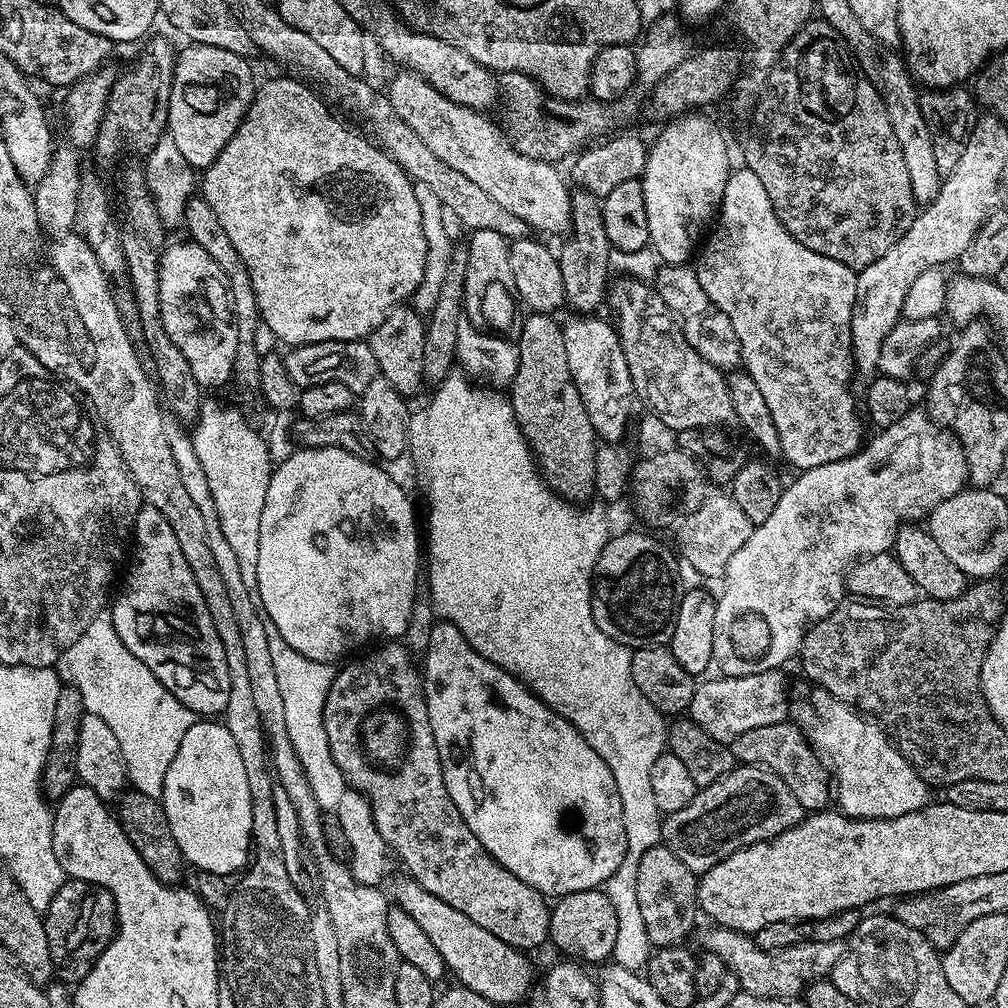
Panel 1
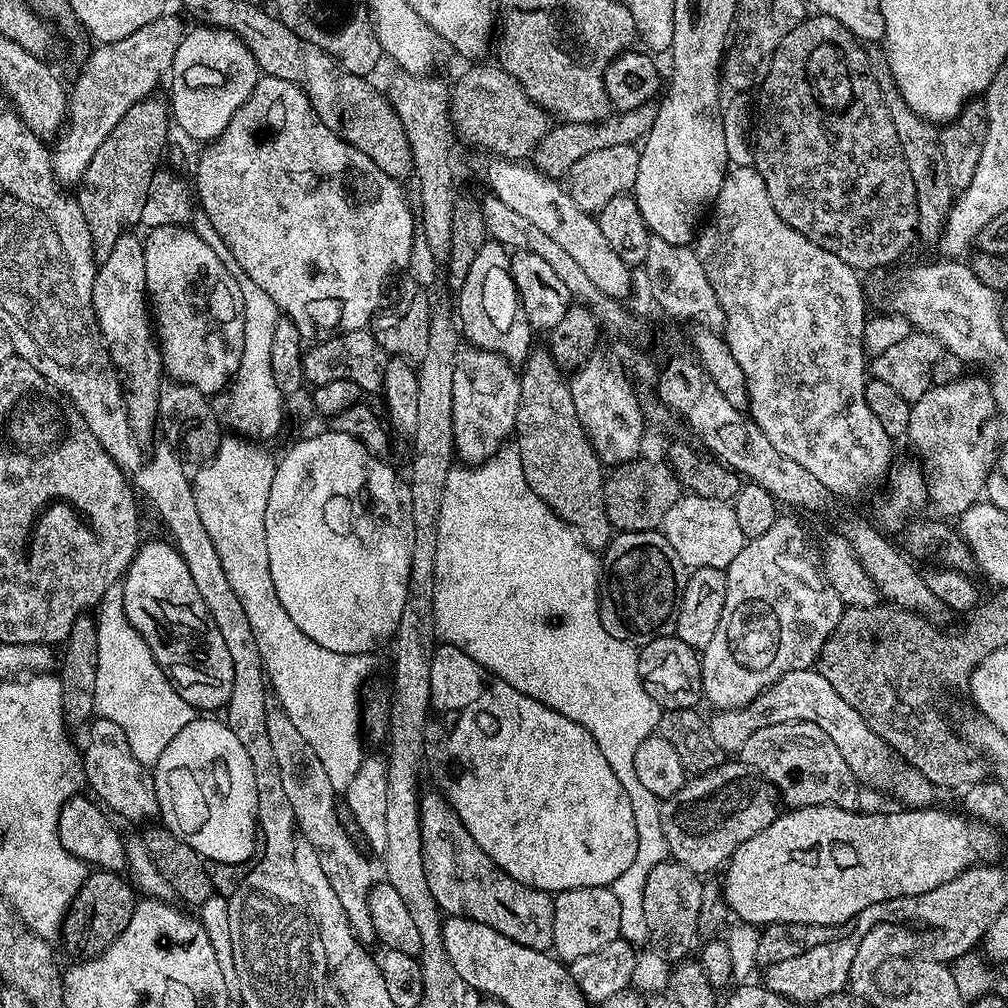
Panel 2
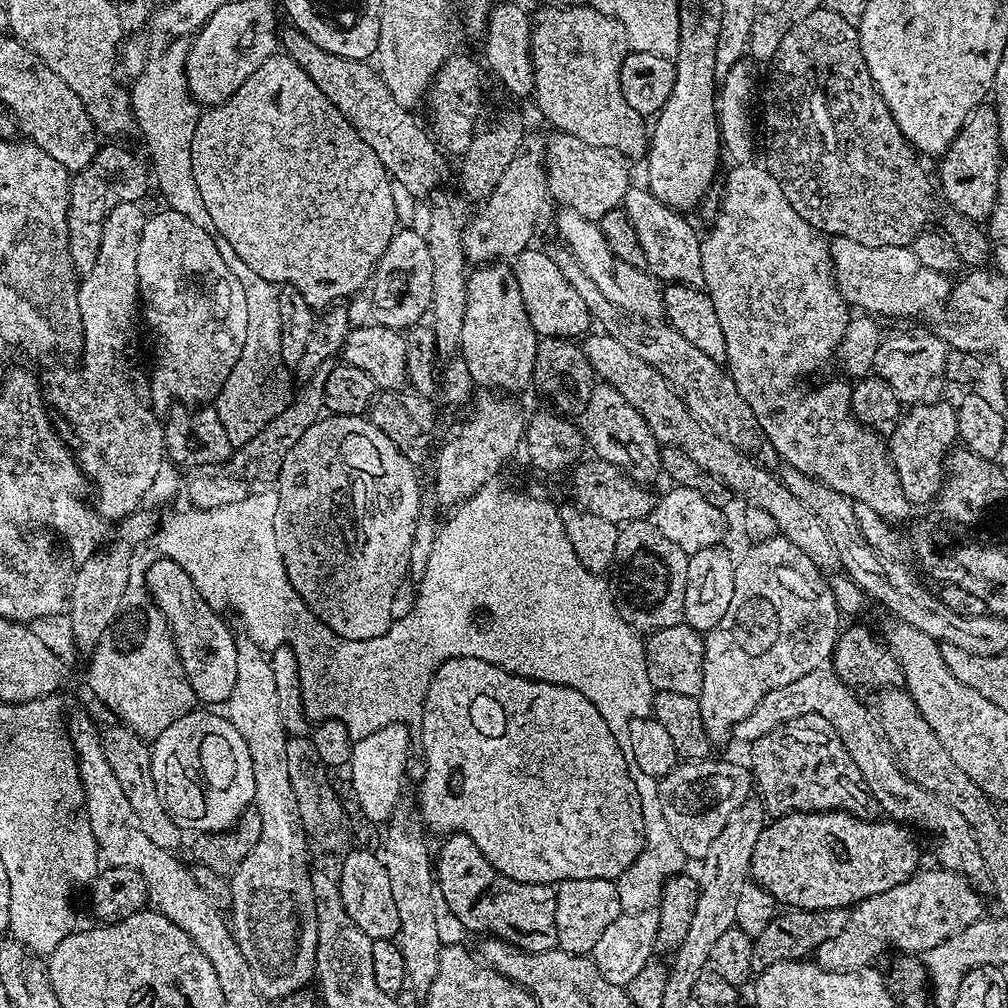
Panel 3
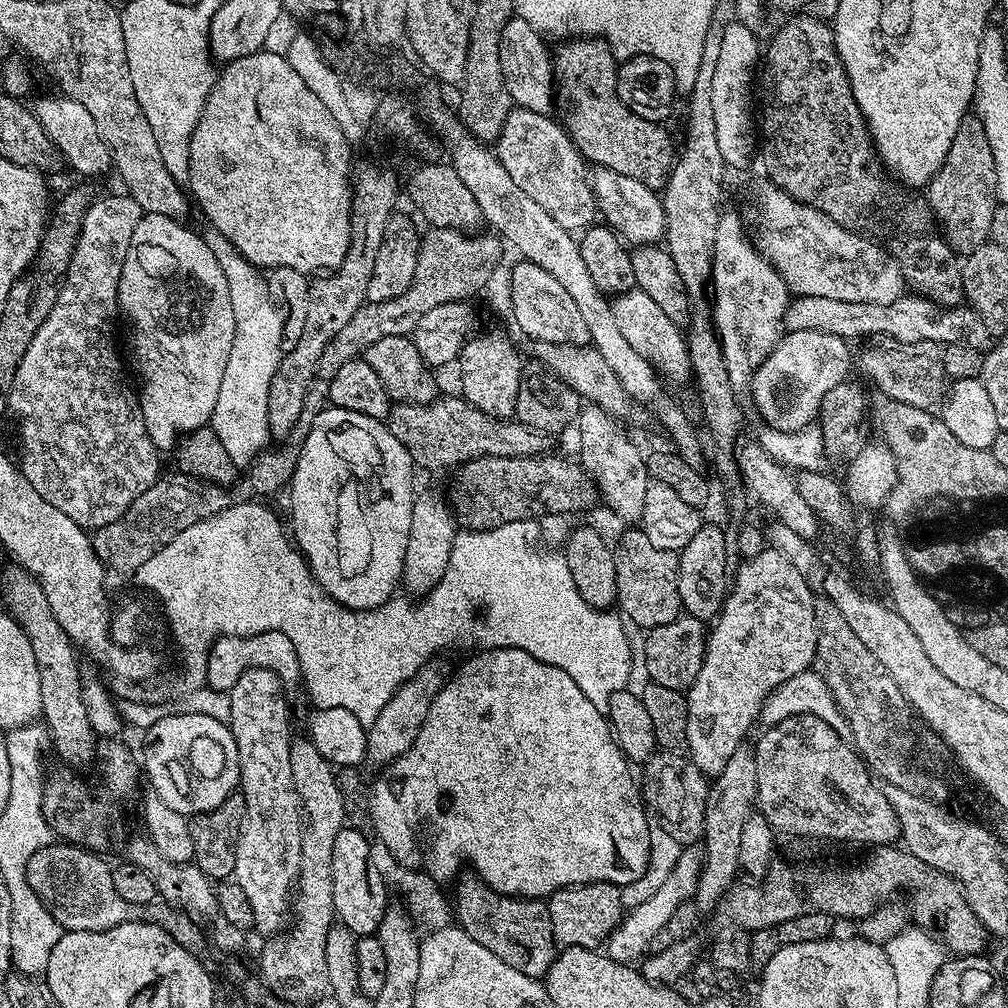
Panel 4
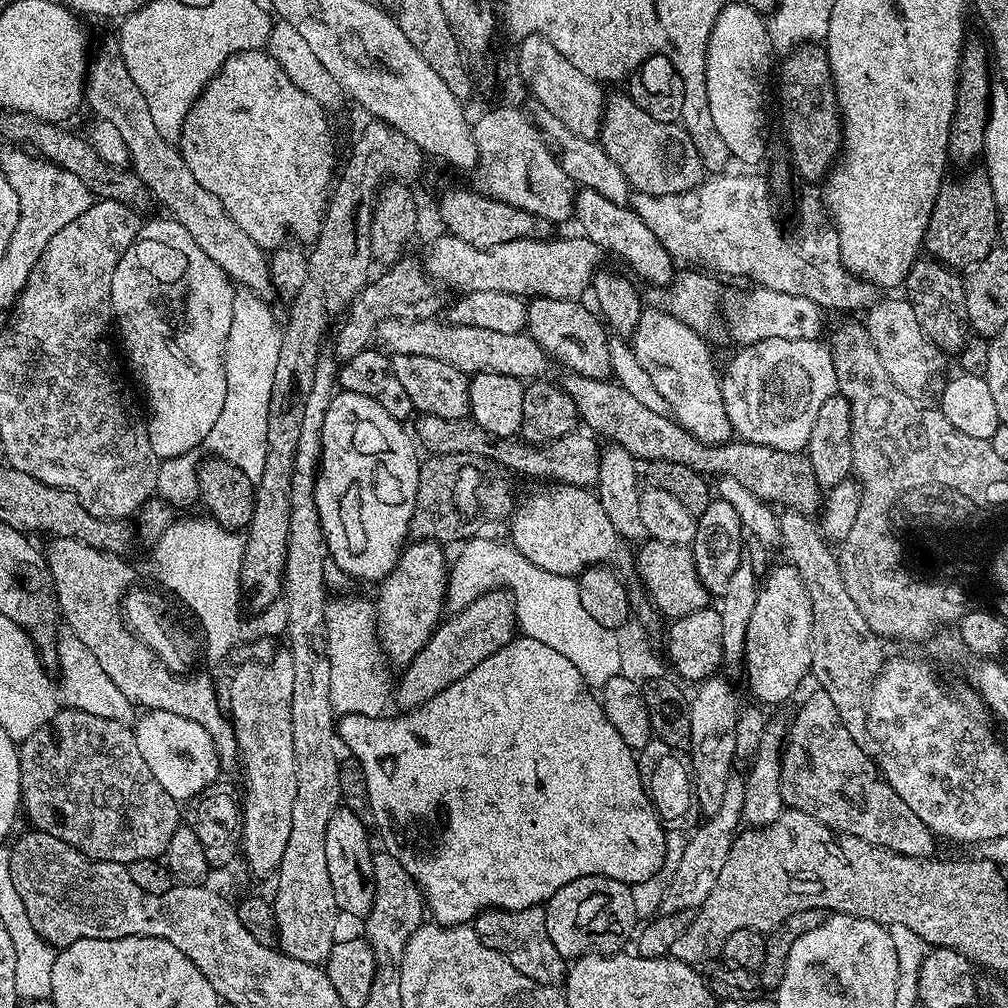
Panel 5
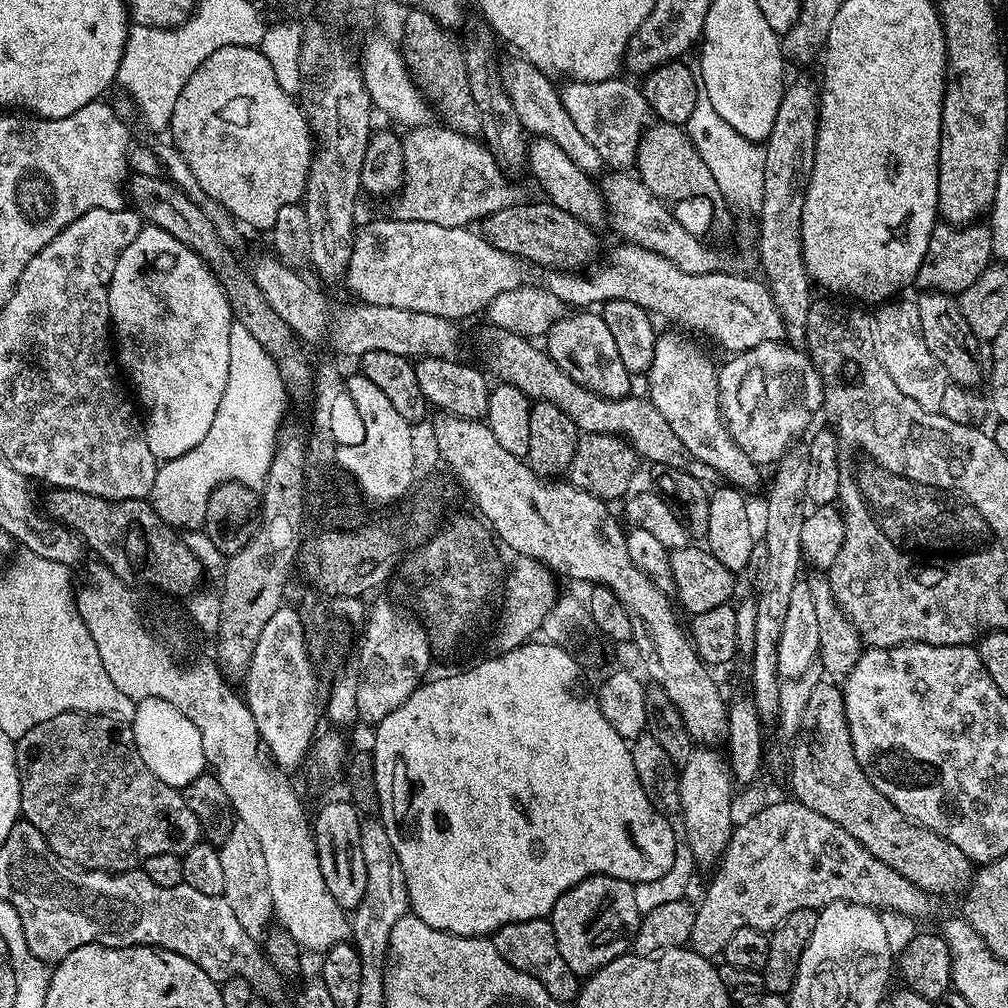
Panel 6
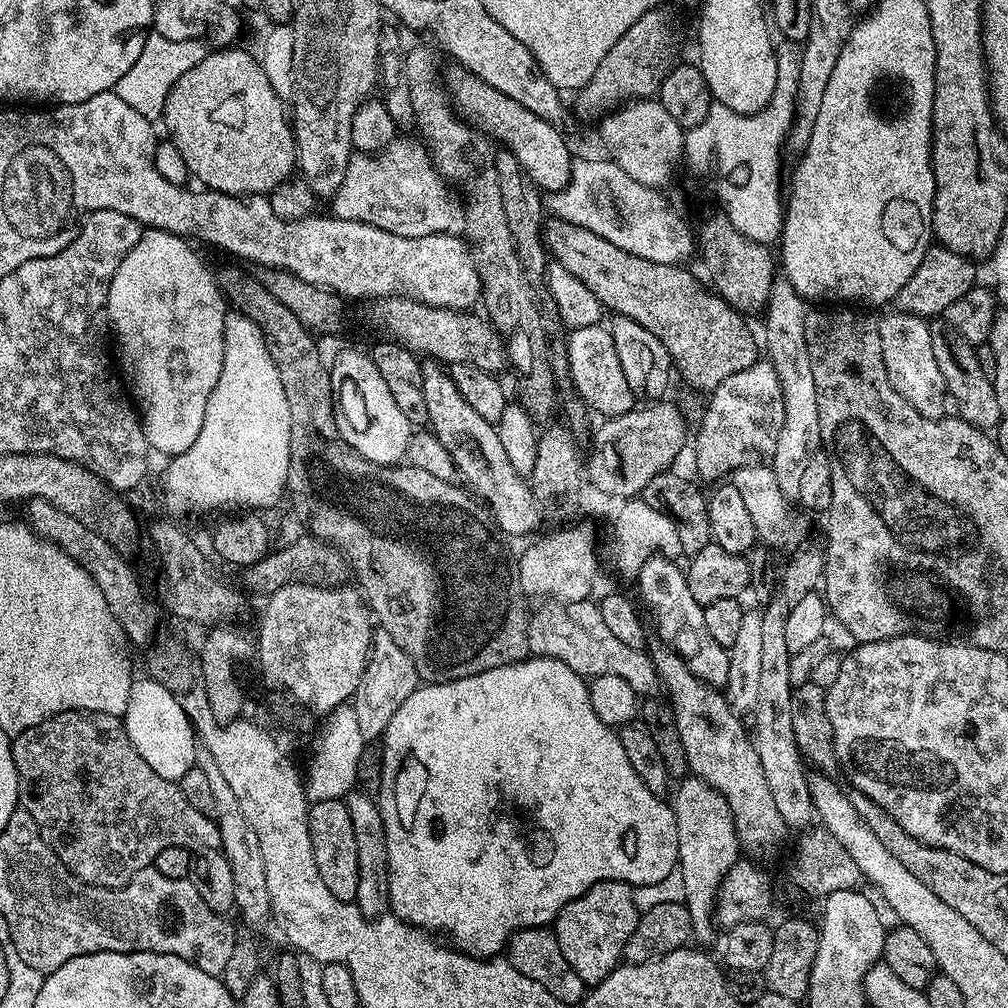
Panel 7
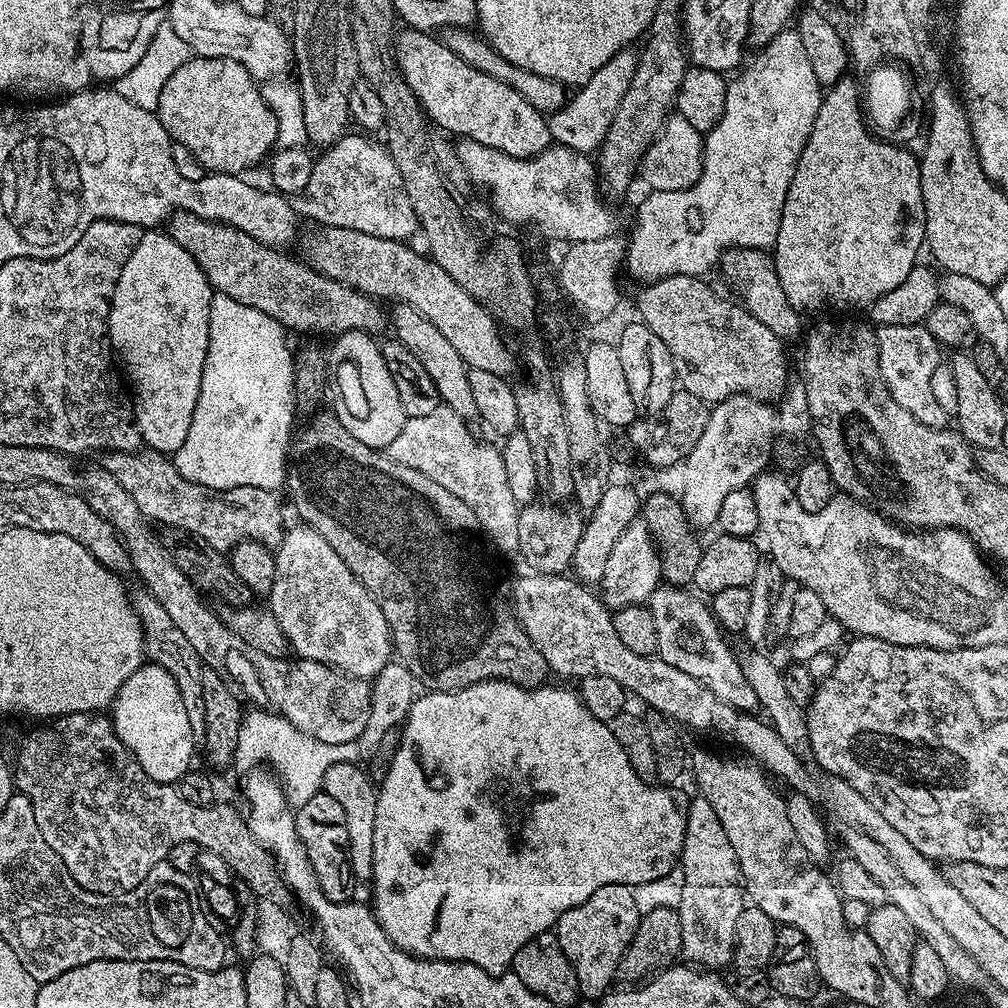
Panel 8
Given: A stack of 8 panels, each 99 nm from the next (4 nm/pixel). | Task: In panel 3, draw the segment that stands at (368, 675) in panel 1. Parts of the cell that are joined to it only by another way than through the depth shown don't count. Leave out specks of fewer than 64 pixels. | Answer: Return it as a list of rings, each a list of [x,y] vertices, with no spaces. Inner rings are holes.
[[[461,832],[451,833],[448,840],[434,856],[434,884],[438,889],[439,899],[448,907],[448,912],[468,932],[481,932],[484,938],[501,940],[520,948],[523,952],[545,952],[557,947],[556,923],[554,922],[554,906],[556,905],[556,889],[551,884],[527,884],[506,878],[474,846],[474,842]]]

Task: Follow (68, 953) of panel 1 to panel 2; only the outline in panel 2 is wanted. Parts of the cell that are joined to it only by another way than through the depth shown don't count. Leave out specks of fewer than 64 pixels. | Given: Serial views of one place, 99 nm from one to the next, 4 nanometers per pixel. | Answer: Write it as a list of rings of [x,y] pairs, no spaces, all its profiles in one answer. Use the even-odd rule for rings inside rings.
[[[89,871],[74,902],[68,907],[64,924],[58,933],[59,939],[64,939],[65,950],[76,956],[72,958],[93,960],[95,956],[101,956],[120,937],[132,917],[132,892],[134,893],[133,885],[119,872]]]

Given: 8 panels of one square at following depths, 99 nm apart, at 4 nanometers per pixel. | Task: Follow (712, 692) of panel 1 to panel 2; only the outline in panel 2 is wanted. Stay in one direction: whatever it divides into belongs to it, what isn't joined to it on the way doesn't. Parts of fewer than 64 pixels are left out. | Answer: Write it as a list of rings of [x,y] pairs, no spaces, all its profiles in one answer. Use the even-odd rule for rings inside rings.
[[[815,667],[794,670],[778,678],[778,682],[770,685],[765,692],[758,693],[743,708],[726,708],[711,714],[708,729],[725,754],[739,753],[742,742],[746,742],[754,730],[762,730],[762,726],[789,724],[795,720],[810,722],[818,725],[821,733],[838,746],[842,758],[846,758],[846,766],[850,766],[857,781],[889,792],[894,799],[901,800],[904,808],[931,808],[937,803],[937,785],[930,783],[926,774],[918,774],[914,766],[906,764],[881,736],[874,734],[862,714],[858,714],[858,710],[854,710],[854,706],[850,706],[850,702],[846,702],[846,698],[842,698]]]

